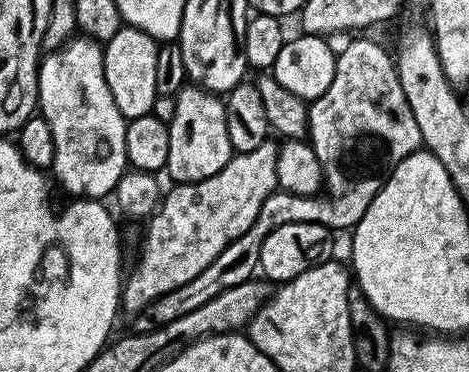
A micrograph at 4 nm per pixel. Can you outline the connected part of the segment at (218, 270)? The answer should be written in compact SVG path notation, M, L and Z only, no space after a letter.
M367 35L360 37L363 37L360 41L351 41L343 50L338 50L329 91L309 105L309 143L313 151L317 151L317 159L321 159L325 193L331 197L299 197L296 193L282 191L272 193L265 203L261 203L261 215L257 215L253 227L229 243L229 247L225 247L225 251L221 251L197 279L189 279L185 287L177 287L177 291L169 291L148 305L134 318L134 332L160 329L165 323L173 323L173 319L181 319L181 315L189 315L189 311L197 311L197 307L209 303L209 299L221 295L221 291L229 291L229 287L237 287L237 283L252 280L259 267L265 235L277 231L277 227L285 223L321 223L332 231L354 229L369 203L373 203L377 191L385 187L393 167L397 167L405 155L413 155L421 148L421 127L417 127L409 99L405 99L405 91L401 91L399 72L395 69L396 58L392 54L390 57Z

